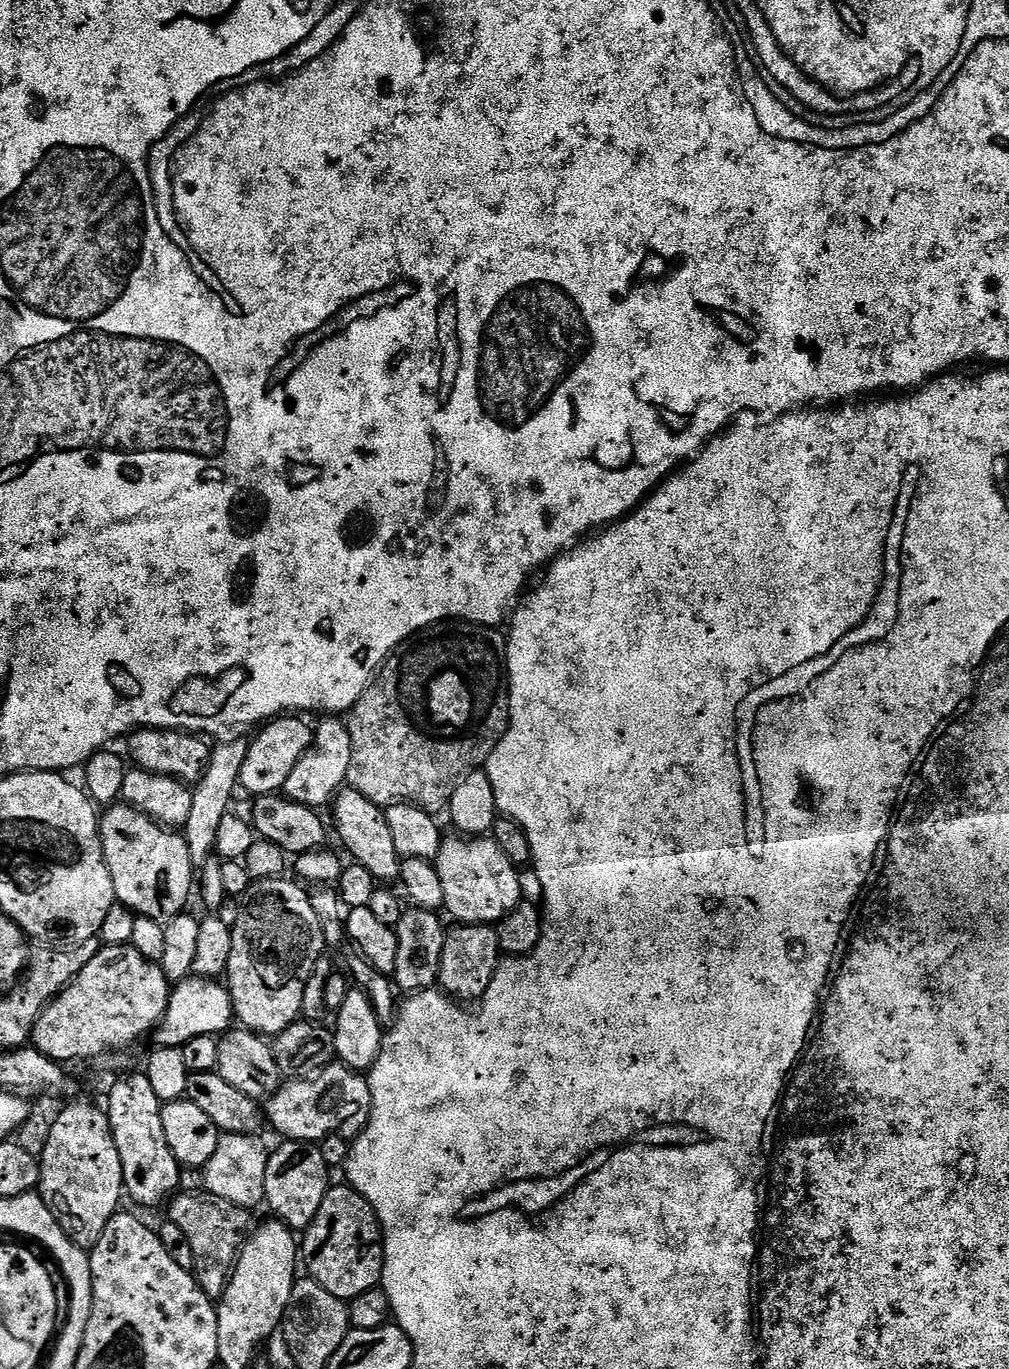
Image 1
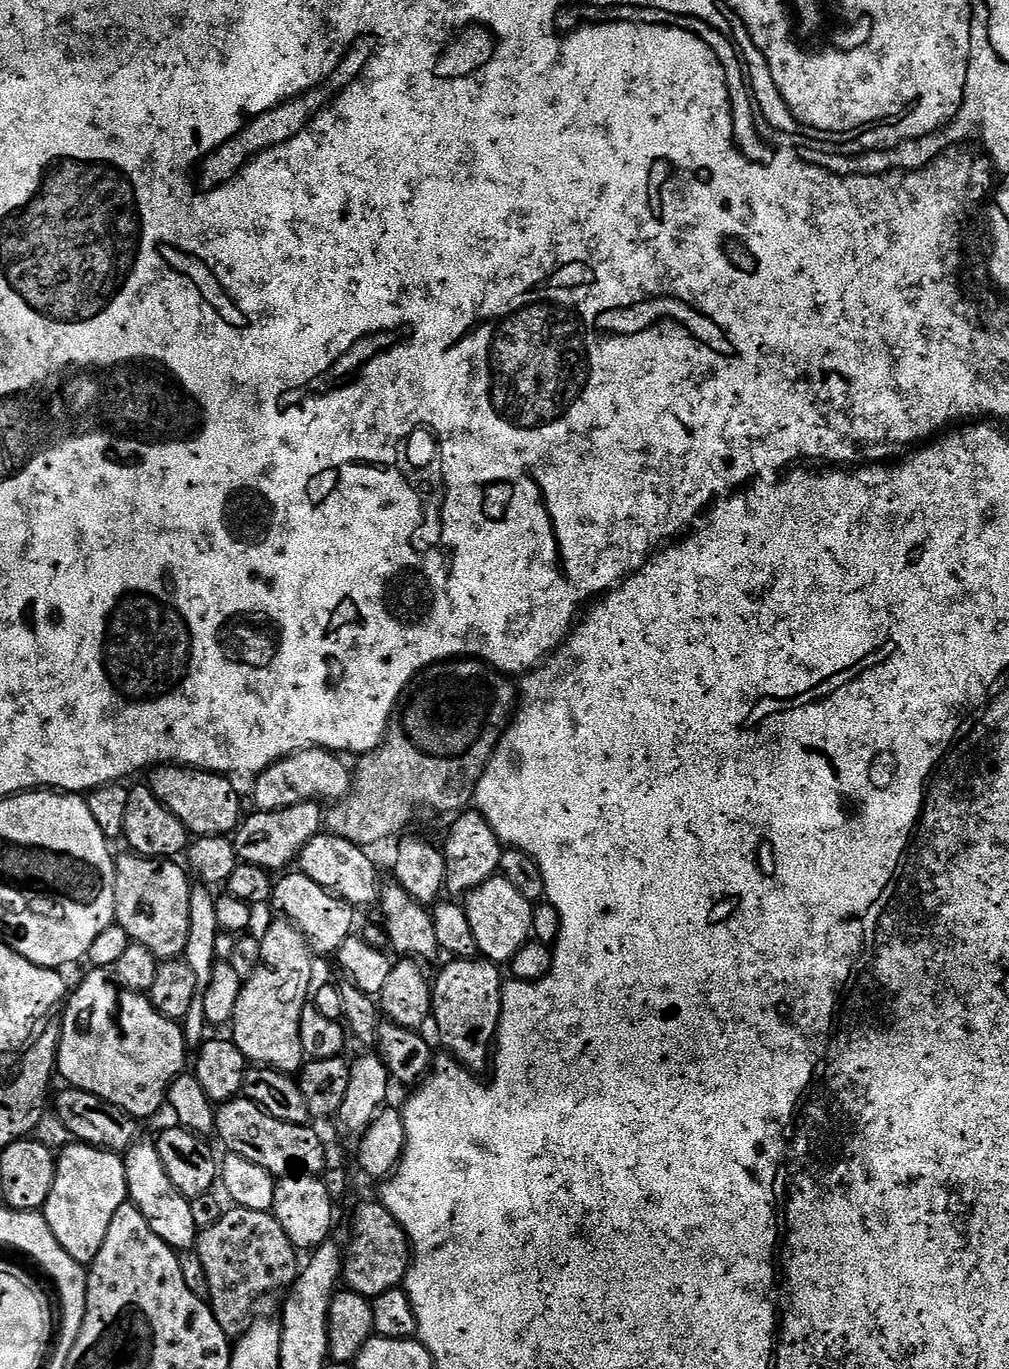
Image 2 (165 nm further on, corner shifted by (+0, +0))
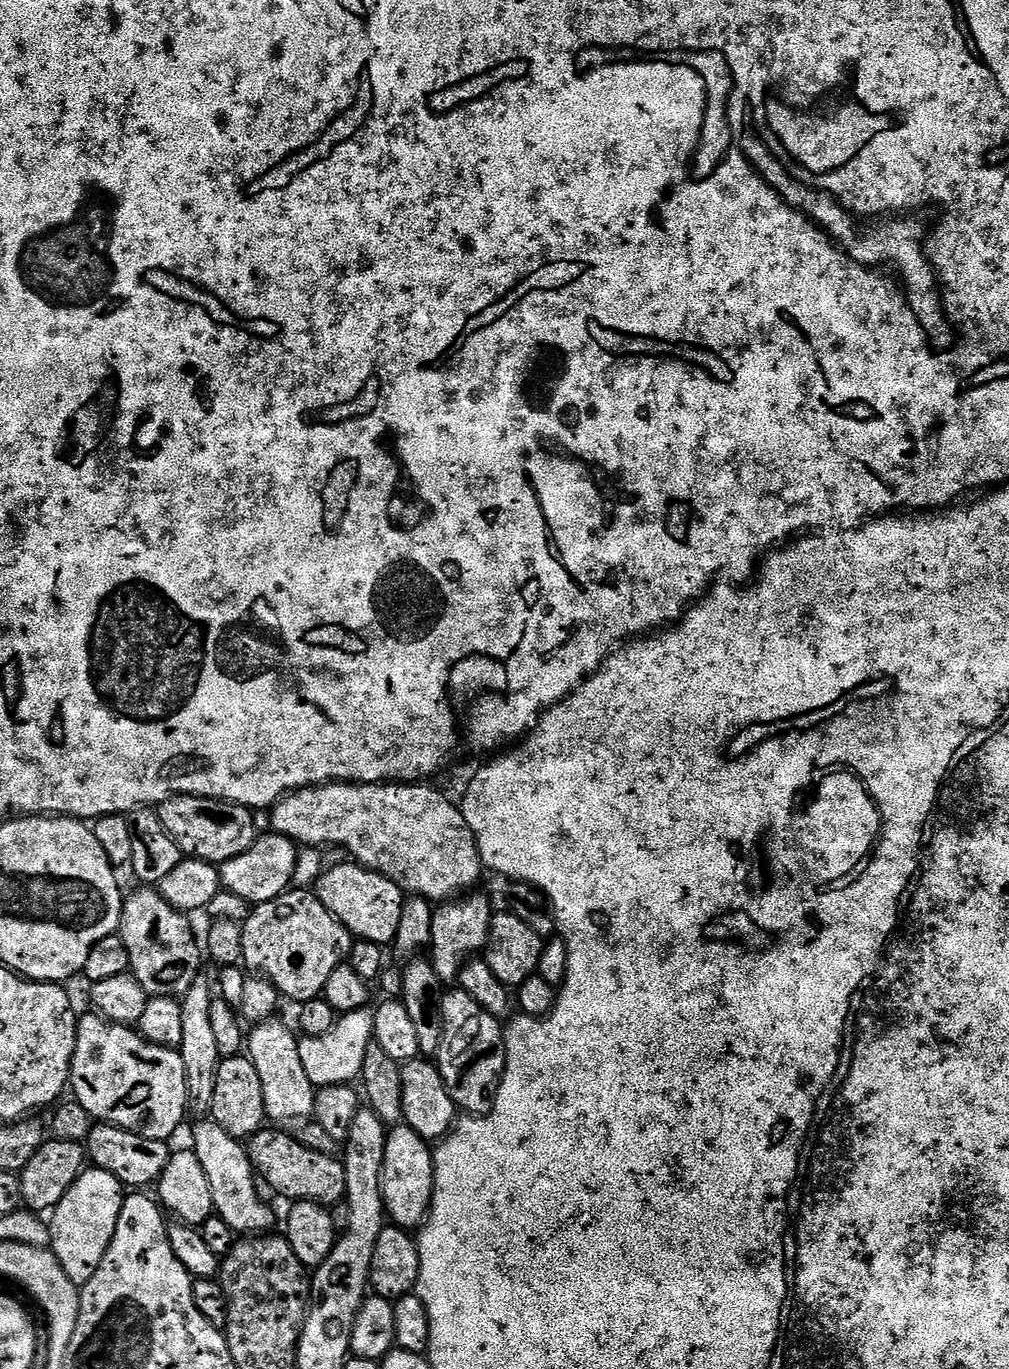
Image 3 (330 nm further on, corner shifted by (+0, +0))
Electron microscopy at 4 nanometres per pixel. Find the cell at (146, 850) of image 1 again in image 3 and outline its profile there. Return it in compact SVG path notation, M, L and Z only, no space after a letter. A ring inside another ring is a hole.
M140 886L137 889L133 896L125 899L118 929L128 951L131 975L147 990L149 997L182 998L201 975L202 948L196 945L196 936L188 921L191 919L173 909L155 887Z

